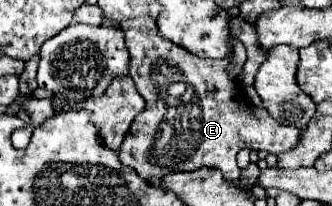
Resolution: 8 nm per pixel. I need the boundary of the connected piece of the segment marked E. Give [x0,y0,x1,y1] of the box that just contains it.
[118,16,300,190]

